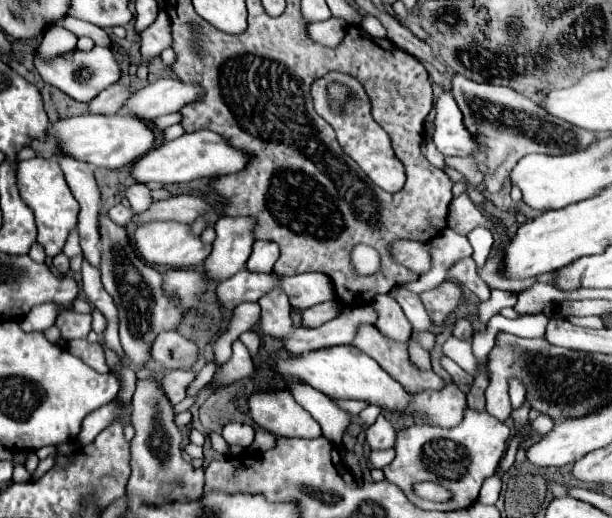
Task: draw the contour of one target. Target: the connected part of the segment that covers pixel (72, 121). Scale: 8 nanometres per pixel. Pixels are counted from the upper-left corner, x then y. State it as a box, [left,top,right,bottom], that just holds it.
[30,113,154,169]

